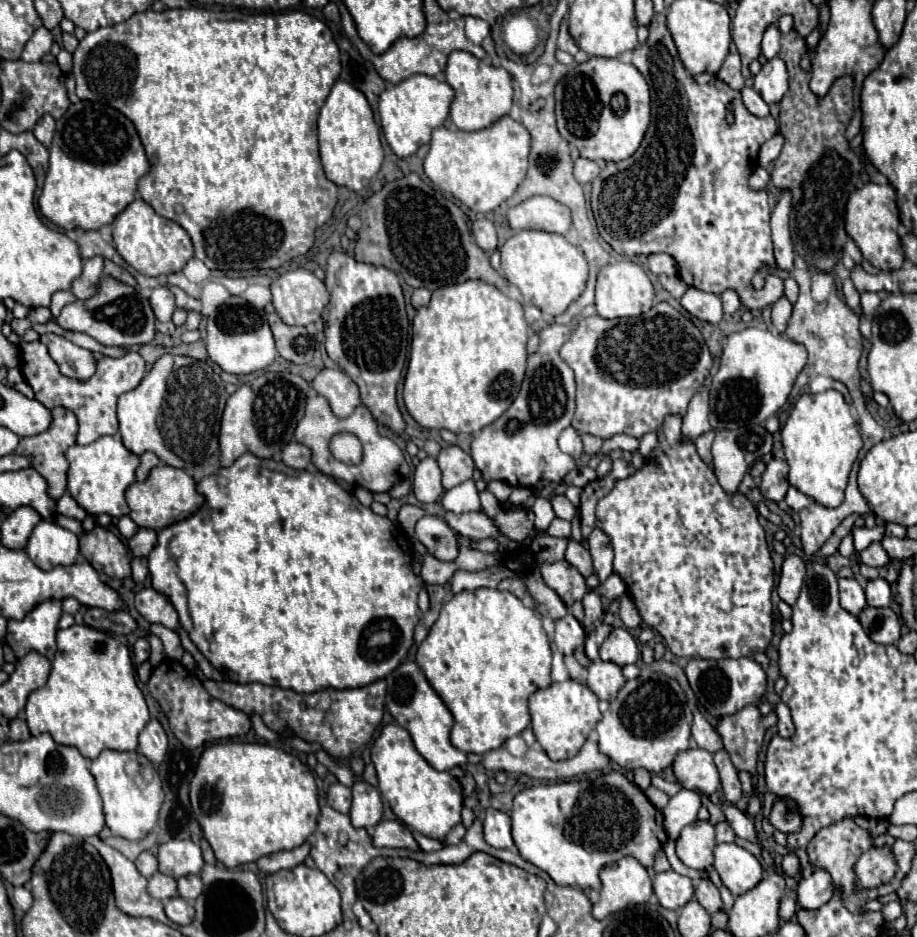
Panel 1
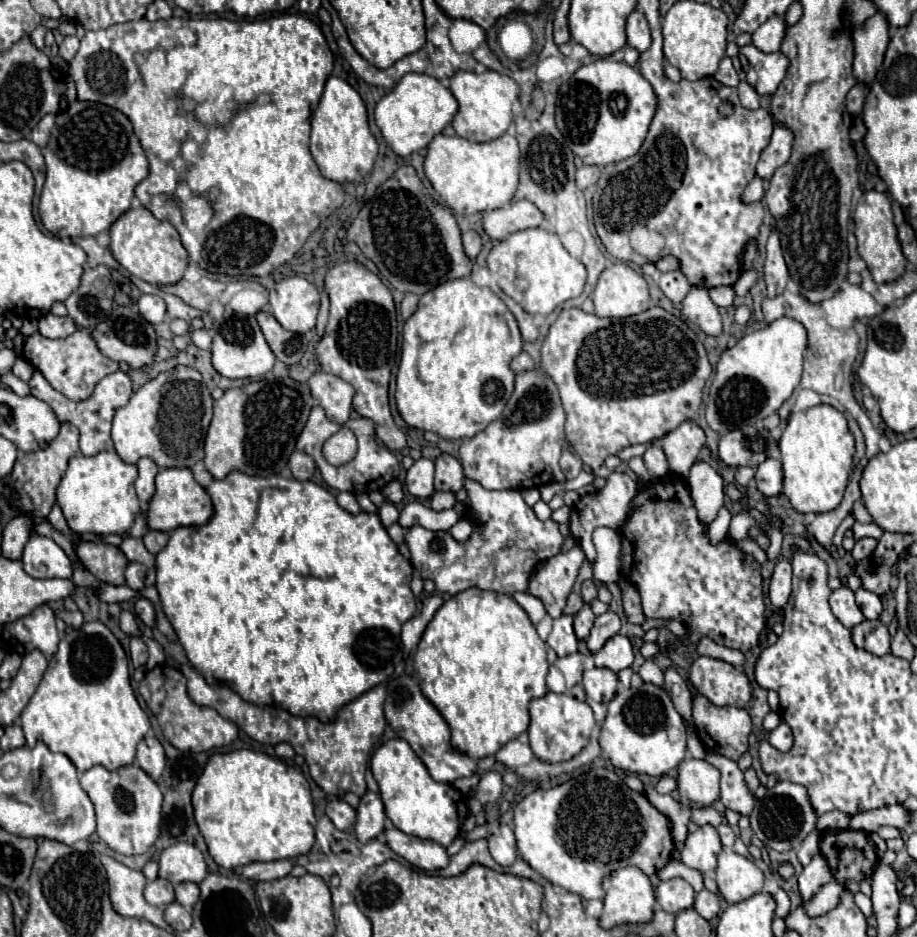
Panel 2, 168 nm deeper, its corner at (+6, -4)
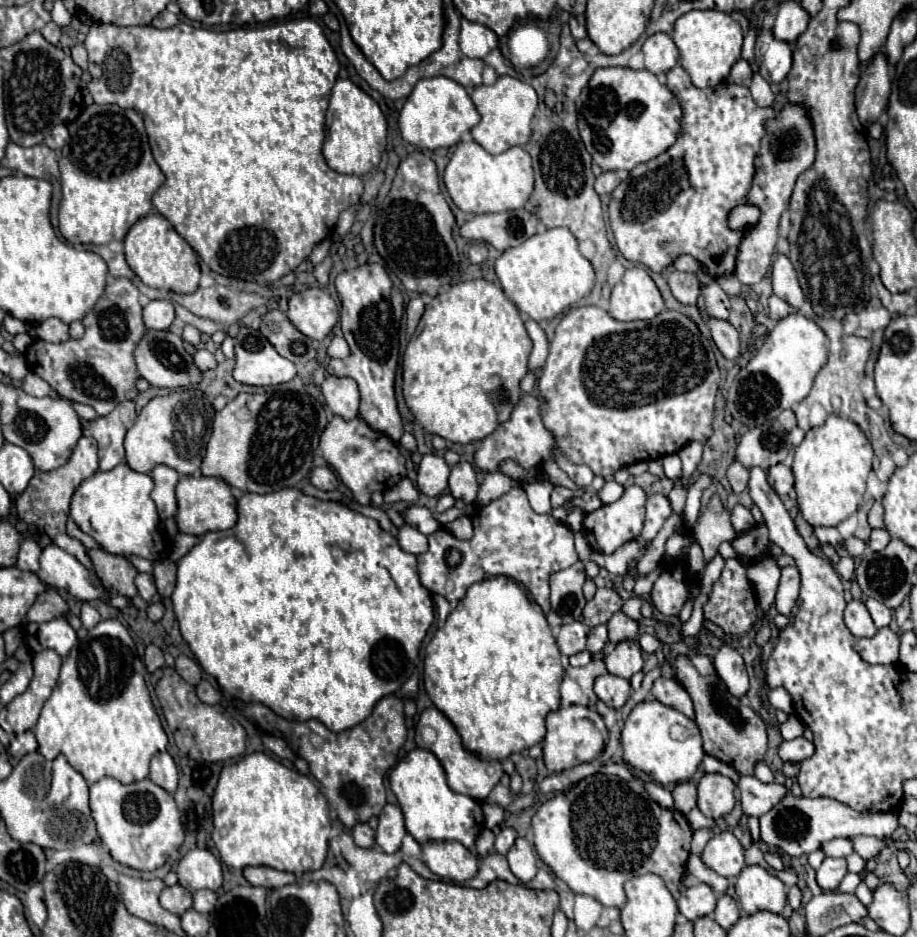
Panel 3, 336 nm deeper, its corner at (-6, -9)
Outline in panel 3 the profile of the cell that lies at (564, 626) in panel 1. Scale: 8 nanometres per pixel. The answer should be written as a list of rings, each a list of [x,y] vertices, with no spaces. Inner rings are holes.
[[[574,621],[568,625],[562,625],[560,633],[558,633],[558,647],[564,655],[576,655],[580,651],[586,649],[586,635],[588,635],[590,627],[582,621]]]

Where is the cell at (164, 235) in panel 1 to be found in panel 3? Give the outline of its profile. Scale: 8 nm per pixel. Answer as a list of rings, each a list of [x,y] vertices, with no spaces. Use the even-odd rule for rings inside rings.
[[[160,213],[146,215],[136,221],[124,237],[124,253],[132,271],[150,287],[174,293],[194,293],[200,281],[200,265],[194,249],[176,233]]]

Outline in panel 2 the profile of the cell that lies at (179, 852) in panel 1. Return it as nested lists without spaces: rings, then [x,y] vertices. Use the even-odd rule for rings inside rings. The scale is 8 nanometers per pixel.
[[[176,842],[160,854],[160,872],[158,876],[170,880],[174,886],[180,882],[200,884],[206,878],[206,862],[202,852],[194,844]]]

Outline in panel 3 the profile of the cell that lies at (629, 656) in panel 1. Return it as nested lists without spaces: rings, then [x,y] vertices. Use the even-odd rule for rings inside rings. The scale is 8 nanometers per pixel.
[[[620,641],[610,655],[606,655],[606,669],[612,675],[630,679],[634,673],[642,671],[642,649],[636,641]]]

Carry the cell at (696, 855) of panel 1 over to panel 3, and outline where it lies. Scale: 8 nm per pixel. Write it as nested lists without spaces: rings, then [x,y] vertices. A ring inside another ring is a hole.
[[[722,831],[706,843],[702,861],[722,877],[736,877],[744,867],[744,849],[730,831]]]

